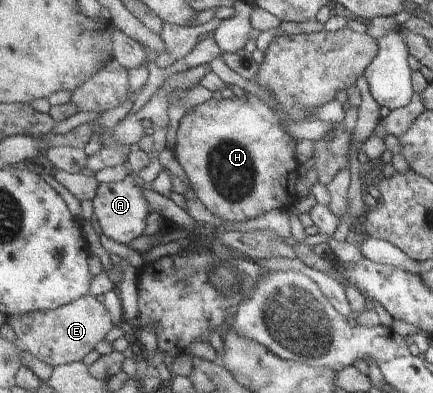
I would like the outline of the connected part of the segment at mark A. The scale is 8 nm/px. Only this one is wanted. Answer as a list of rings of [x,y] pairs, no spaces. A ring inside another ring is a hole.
[[[136,175],[127,176],[122,182],[100,184],[93,201],[96,219],[107,237],[120,244],[129,245],[140,238],[147,227],[147,217],[151,212],[149,201],[141,193],[140,181]]]

